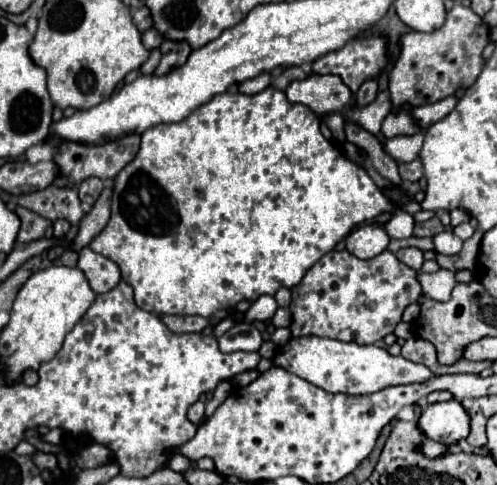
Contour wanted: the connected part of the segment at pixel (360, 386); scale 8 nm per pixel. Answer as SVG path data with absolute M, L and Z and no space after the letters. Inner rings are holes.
M304 336L292 338L284 346L278 348L274 356L274 364L282 366L284 370L312 382L314 386L326 392L342 392L342 394L372 394L384 390L388 386L398 384L414 384L426 382L434 374L424 364L414 364L402 356L390 356L384 348L378 346L358 346L354 342L340 342L330 338L318 336Z

